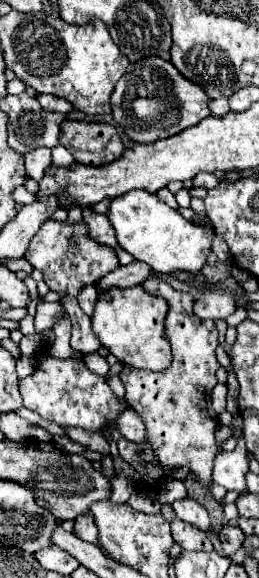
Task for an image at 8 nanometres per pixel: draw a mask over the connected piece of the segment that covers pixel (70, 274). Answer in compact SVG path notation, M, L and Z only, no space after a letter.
M48 219L40 231L34 235L34 239L28 245L26 261L38 269L44 275L46 285L56 291L58 295L70 295L78 297L78 293L86 285L94 285L100 277L120 267L116 251L108 245L102 245L90 237L88 225L84 221L80 223L68 223L68 221L52 221Z

